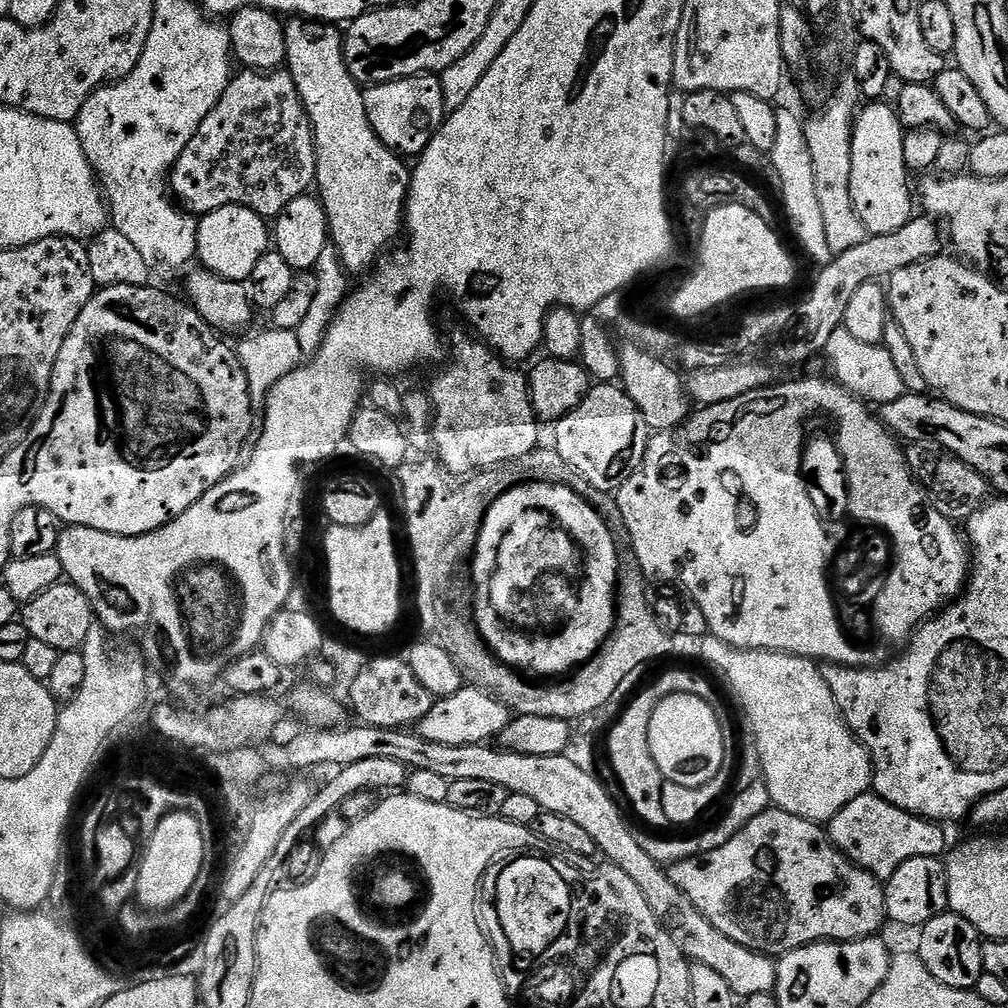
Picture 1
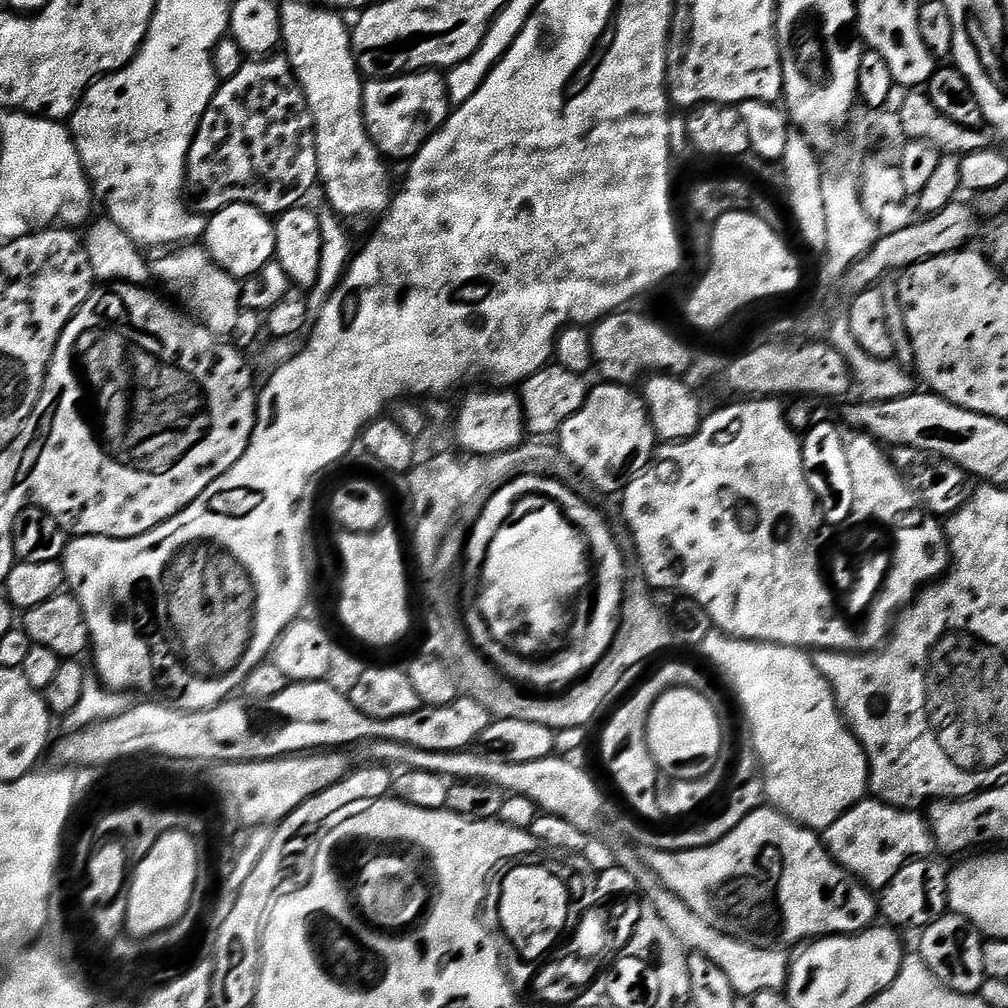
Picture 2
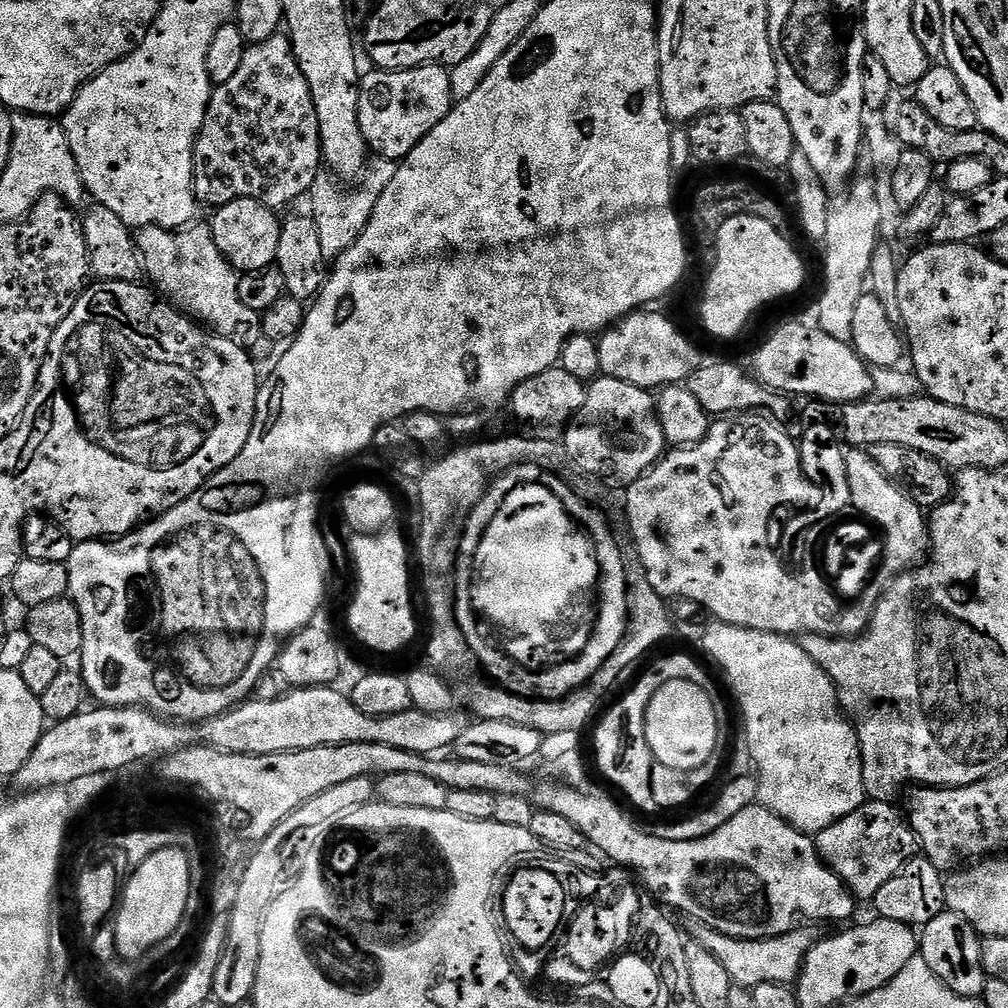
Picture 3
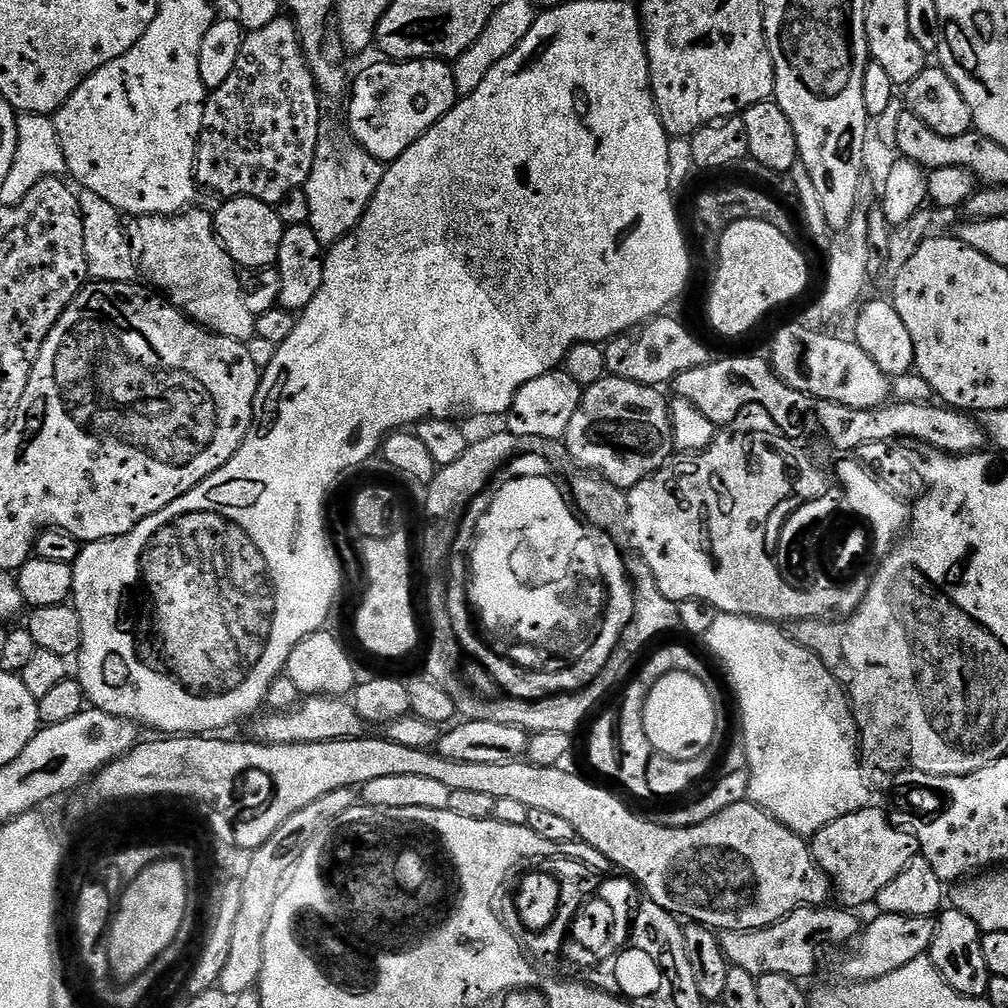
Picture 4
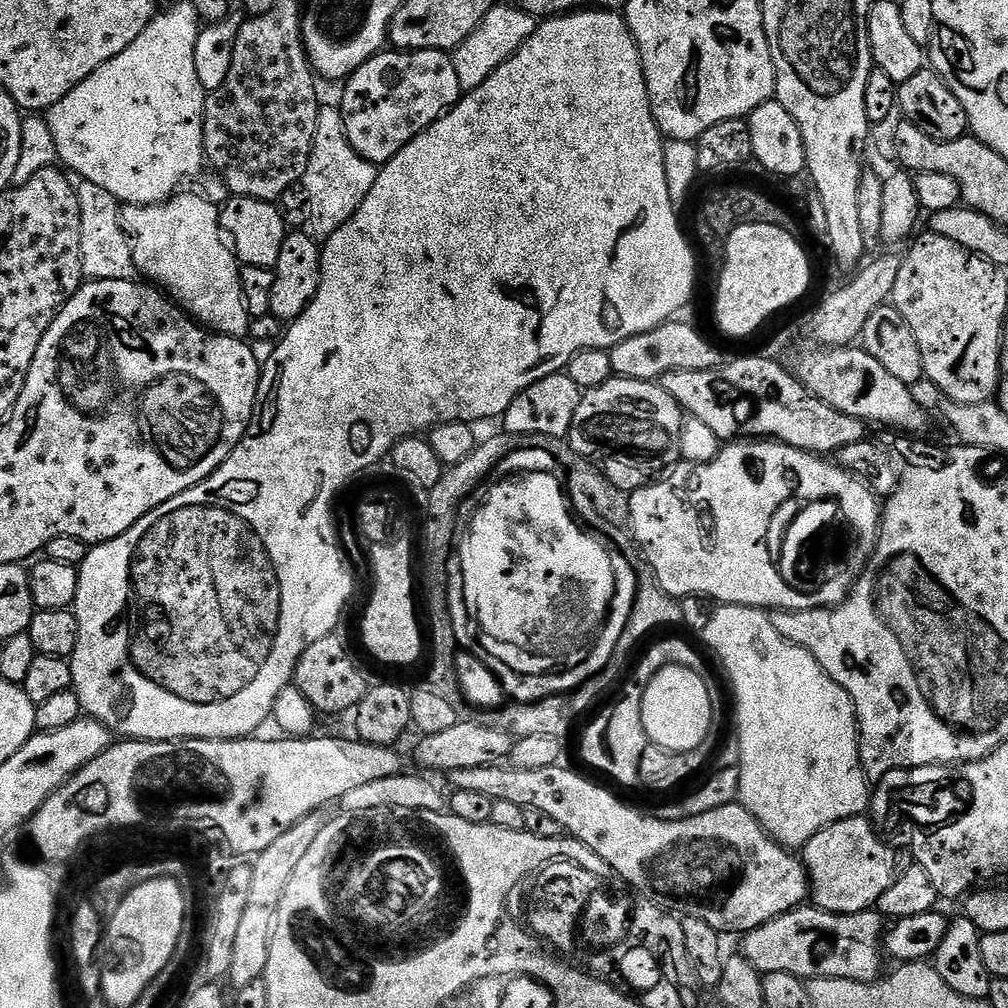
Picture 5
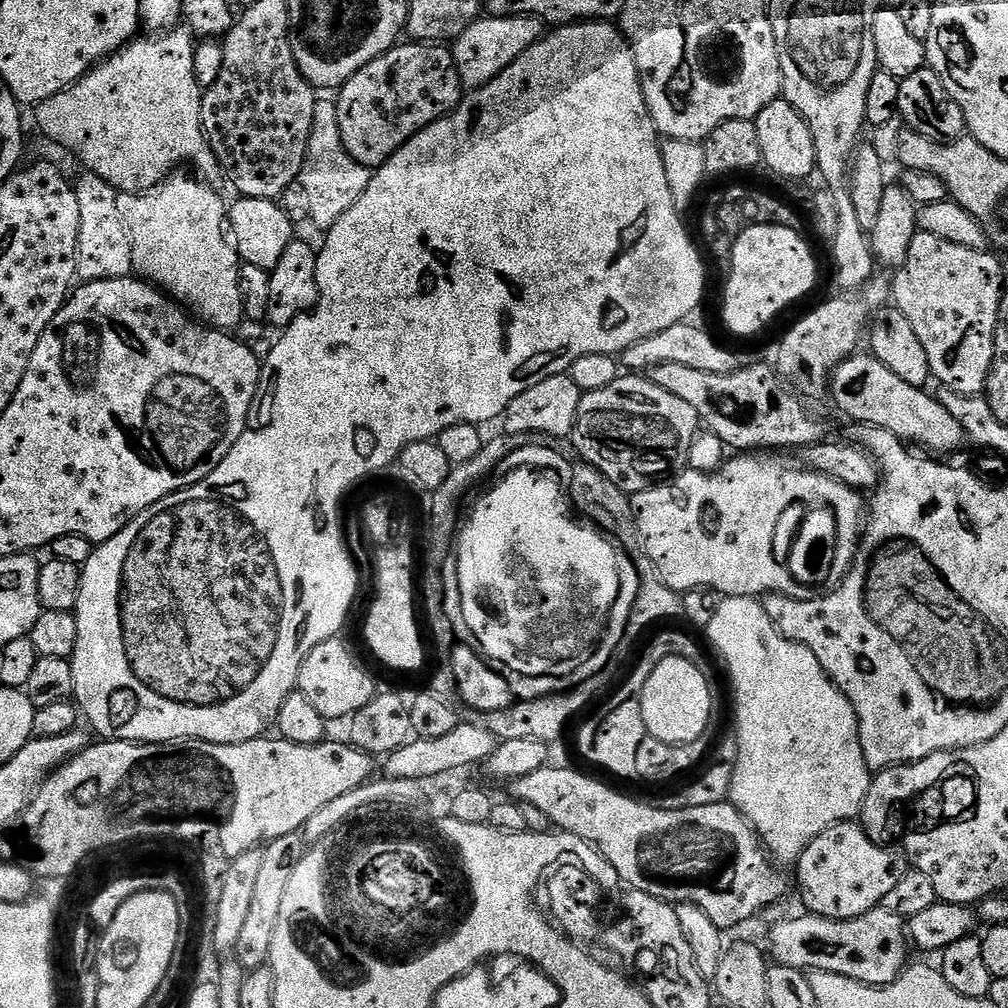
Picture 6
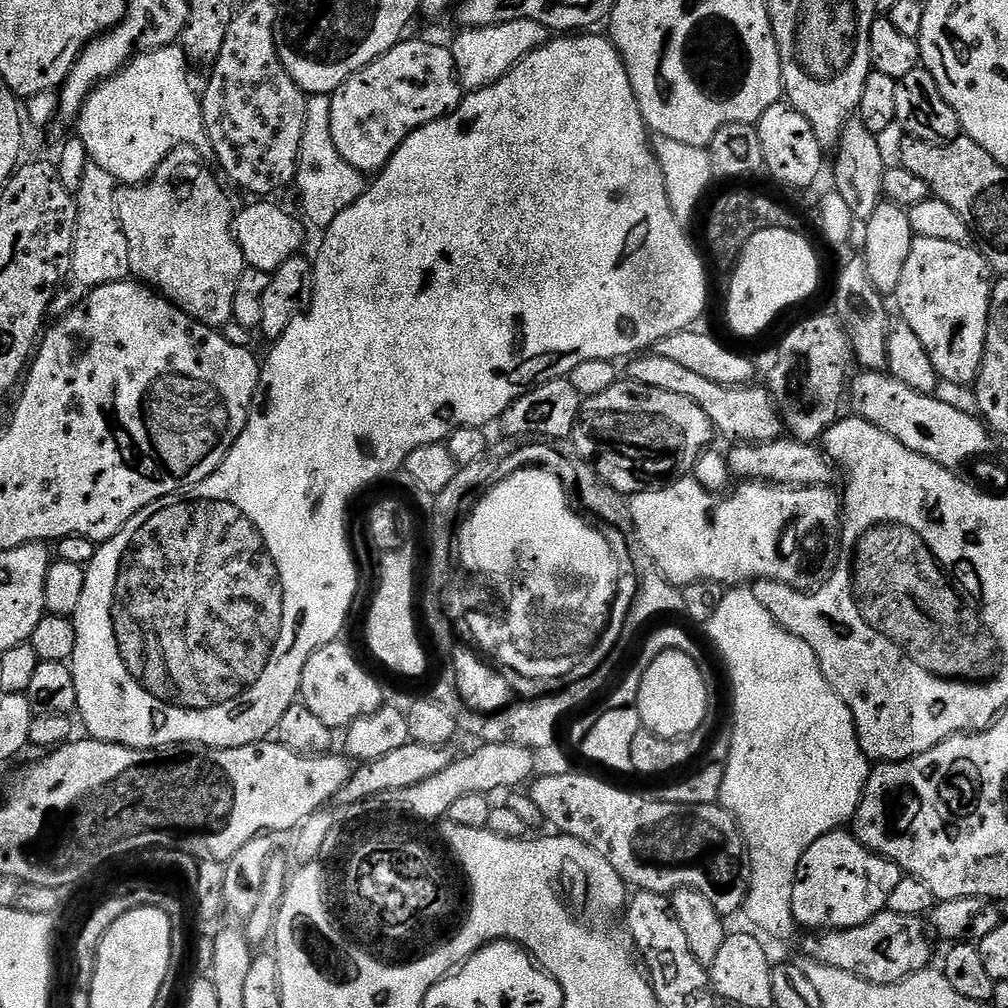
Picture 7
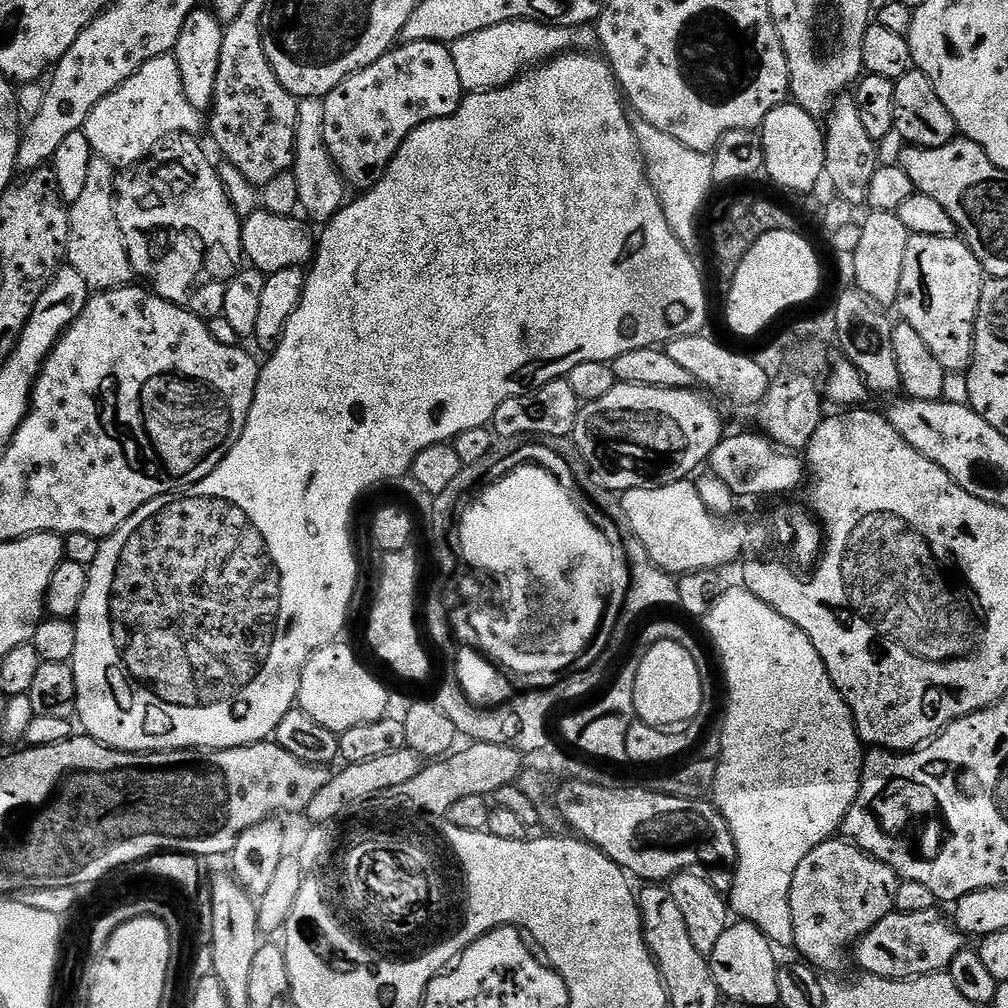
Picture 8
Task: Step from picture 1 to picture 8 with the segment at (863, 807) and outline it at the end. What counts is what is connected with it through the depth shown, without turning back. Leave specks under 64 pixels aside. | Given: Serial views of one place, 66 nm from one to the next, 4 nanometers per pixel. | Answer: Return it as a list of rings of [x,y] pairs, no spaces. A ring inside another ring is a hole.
[[[833,838],[822,842],[822,846],[814,846],[814,850],[798,862],[798,870],[794,870],[794,882],[790,886],[790,918],[794,922],[794,948],[800,951],[799,959],[821,973],[839,973],[836,971],[843,966],[847,956],[849,959],[850,949],[856,941],[895,909],[896,891],[901,882],[894,869],[867,856],[861,848],[843,838]]]

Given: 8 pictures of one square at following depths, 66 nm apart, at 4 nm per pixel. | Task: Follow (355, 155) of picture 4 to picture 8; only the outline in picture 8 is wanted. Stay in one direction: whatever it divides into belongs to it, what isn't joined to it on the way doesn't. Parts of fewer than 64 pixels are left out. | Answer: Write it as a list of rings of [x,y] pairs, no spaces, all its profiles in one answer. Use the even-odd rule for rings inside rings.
[[[305,96],[298,106],[298,134],[296,135],[296,163],[294,173],[298,184],[299,211],[309,221],[317,220],[320,226],[333,220],[346,203],[346,185],[336,163],[326,150],[326,110],[324,102],[318,96]]]

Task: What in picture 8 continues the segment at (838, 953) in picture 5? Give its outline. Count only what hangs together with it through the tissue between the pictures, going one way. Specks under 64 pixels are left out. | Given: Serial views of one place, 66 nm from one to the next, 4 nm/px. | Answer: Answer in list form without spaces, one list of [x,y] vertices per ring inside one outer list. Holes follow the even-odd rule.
[[[893,910],[889,916],[878,921],[863,938],[856,941],[854,960],[856,956],[861,973],[870,976],[881,976],[884,980],[915,980],[917,976],[933,976],[936,972],[945,971],[965,948],[966,938],[956,929],[955,923],[949,917],[947,920],[940,910],[922,910],[922,914],[902,914]]]

